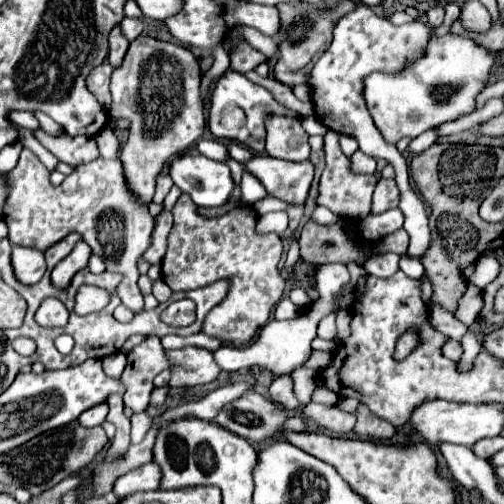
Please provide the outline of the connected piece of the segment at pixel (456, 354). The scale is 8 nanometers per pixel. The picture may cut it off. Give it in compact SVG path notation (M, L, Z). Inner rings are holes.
M449 341L445 347L443 347L443 355L451 361L459 361L459 357L463 355L463 347L459 341Z

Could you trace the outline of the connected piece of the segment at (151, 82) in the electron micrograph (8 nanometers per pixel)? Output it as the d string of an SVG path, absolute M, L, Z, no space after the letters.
M139 35L131 41L123 63L113 71L113 105L109 115L129 121L129 139L123 147L121 161L127 183L141 203L151 203L163 163L203 135L205 111L199 85L201 69L189 49L147 35Z

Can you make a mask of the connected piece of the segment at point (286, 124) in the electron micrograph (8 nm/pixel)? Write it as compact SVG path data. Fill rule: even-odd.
M271 115L265 121L267 131L267 155L289 159L289 161L305 161L309 159L307 131L303 125L291 117Z

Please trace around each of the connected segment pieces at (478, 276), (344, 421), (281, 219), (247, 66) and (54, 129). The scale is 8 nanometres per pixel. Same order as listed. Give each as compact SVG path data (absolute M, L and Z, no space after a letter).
M494 257L481 259L475 264L474 273L466 278L469 285L475 285L480 289L484 289L486 285L491 283L499 273L500 265Z
M309 403L305 409L303 409L303 417L319 427L321 431L331 431L335 435L347 435L353 425L355 425L355 415L349 415L349 413L343 413L339 411L337 407L325 407L325 405L317 405L317 403Z
M265 213L257 219L257 231L259 233L277 233L283 235L283 231L287 229L287 217L285 213Z
M237 41L231 49L231 69L233 71L247 73L263 61L265 61L265 57L259 51L255 51L247 41Z
M35 113L37 115L37 119L39 119L39 123L41 123L41 129L45 131L45 133L49 133L49 135L61 135L63 133L63 129L53 121L53 119L49 119L45 113Z

